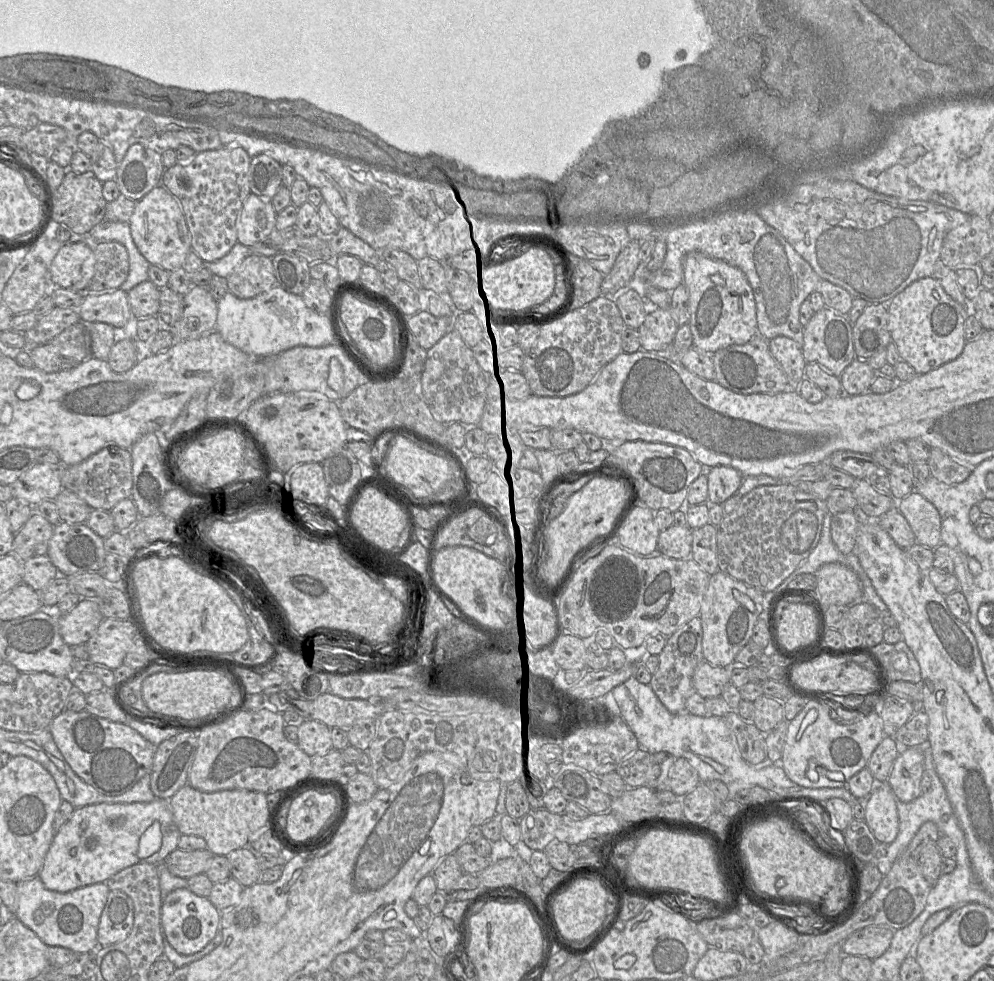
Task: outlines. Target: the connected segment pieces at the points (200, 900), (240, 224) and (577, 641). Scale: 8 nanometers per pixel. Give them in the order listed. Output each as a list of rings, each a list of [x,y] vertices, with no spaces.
[[[188,888],[173,890],[162,900],[161,929],[164,938],[181,955],[202,951],[218,931],[220,914],[207,897],[198,896]]]
[[[250,193],[244,199],[237,218],[237,242],[250,247],[265,239],[275,229],[276,216],[271,199]]]
[[[560,631],[547,648],[552,649],[554,659],[562,670],[588,670],[586,646],[582,638]]]

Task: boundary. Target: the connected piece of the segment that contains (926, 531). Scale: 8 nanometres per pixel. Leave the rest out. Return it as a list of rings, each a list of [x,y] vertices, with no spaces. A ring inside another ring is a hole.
[[[918,491],[897,501],[896,508],[910,524],[917,543],[932,550],[942,543],[940,514]]]

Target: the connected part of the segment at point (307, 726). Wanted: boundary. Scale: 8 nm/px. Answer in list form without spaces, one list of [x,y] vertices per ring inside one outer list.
[[[306,719],[298,730],[298,747],[308,756],[316,757],[332,750],[331,728],[313,719]]]

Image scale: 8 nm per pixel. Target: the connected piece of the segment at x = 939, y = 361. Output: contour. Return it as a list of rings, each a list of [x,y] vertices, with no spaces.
[[[933,277],[914,281],[892,298],[888,307],[891,341],[917,375],[925,374],[954,359],[966,344],[963,307]]]

